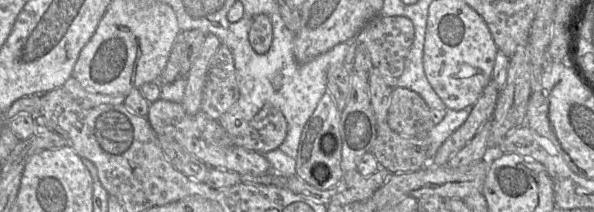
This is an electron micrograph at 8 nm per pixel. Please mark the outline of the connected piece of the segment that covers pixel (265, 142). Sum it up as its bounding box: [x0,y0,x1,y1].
[229,105,286,154]

